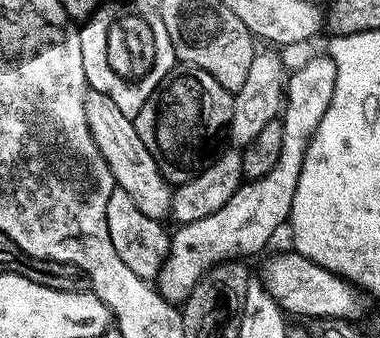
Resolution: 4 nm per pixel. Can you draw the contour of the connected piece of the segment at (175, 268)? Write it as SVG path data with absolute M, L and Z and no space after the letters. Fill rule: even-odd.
M321 54L321 56L313 56L297 73L290 75L288 77L287 83L285 85L285 98L283 101L283 119L281 120L281 129L283 130L283 146L281 147L281 153L279 154L279 162L275 166L271 166L271 171L267 174L263 174L263 178L258 180L245 180L240 188L235 190L235 194L231 194L231 198L227 198L227 202L223 206L219 206L219 210L215 210L215 214L207 214L207 218L199 218L195 222L190 224L182 224L174 231L169 237L169 252L165 256L165 264L161 268L161 275L157 277L155 284L159 289L162 296L170 302L181 302L184 301L185 297L188 296L189 291L199 283L205 273L211 271L217 264L222 264L224 260L241 260L242 258L249 258L245 256L253 256L256 252L261 252L265 248L265 243L276 234L280 228L289 219L289 211L291 210L291 202L295 198L295 186L299 186L299 174L301 173L301 167L303 166L303 158L305 157L305 151L307 146L313 141L313 135L315 130L319 126L319 122L323 120L323 114L327 110L327 106L331 102L331 94L335 90L335 62L327 54Z

